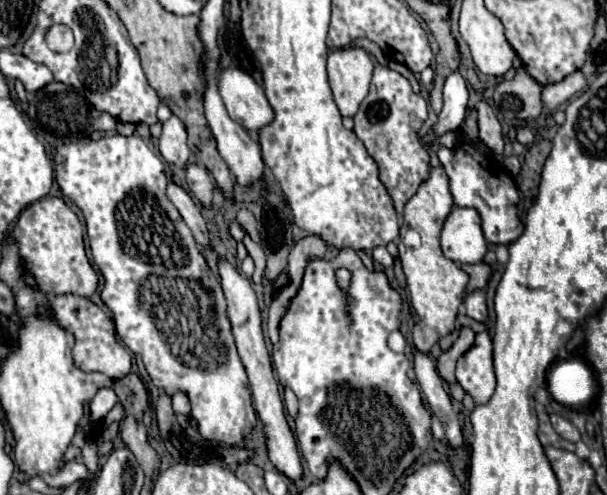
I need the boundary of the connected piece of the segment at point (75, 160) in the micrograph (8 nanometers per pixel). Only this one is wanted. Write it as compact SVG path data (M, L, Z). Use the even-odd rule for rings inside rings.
M112 135L98 140L88 136L56 147L54 171L60 191L84 213L92 257L104 277L100 299L112 311L120 339L132 353L142 357L158 389L168 395L184 391L190 397L192 415L206 441L224 447L240 445L256 425L248 375L234 347L222 287L198 251L192 231L166 197L168 179L162 159L136 135ZM146 279L150 279L152 289L148 309L140 303L140 287Z

